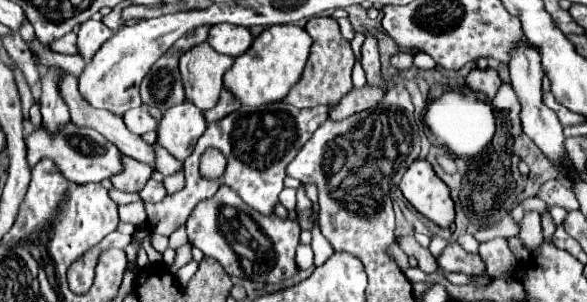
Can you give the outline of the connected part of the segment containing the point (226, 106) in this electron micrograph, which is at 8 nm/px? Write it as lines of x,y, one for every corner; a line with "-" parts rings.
222,91
220,93
220,99
218,99
218,103
212,107
212,109
208,109
208,111
204,111
204,117
206,117
206,121
208,123
212,123
212,121
220,121
222,117
226,117
228,113
232,113
232,111
236,111
240,107
240,103
238,103
238,99
230,93
230,91

